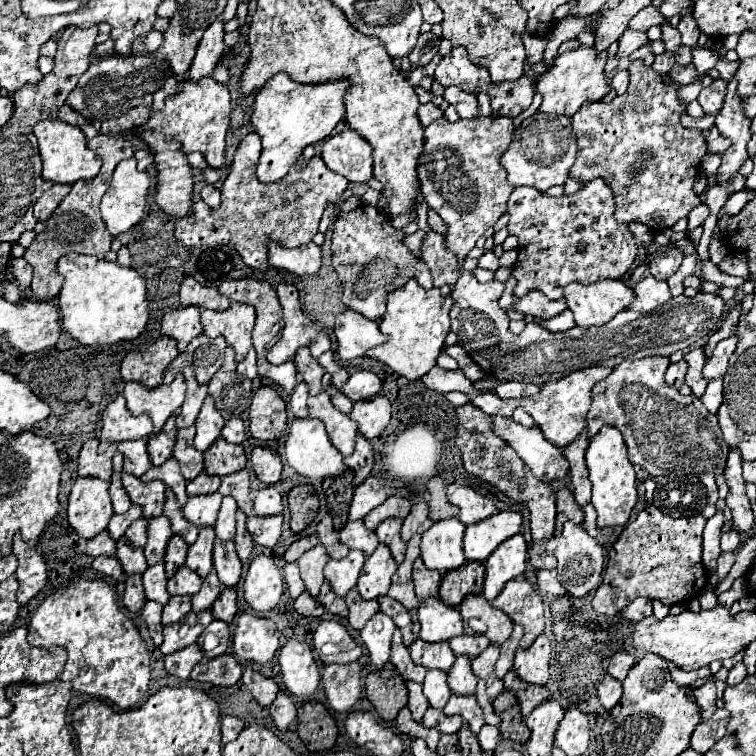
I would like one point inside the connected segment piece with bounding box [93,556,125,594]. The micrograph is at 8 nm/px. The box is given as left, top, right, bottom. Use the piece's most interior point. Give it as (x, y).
(110, 566)

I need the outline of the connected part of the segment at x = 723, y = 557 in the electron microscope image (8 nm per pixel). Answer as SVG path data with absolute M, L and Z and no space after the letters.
M732 552L722 553L717 560L717 576L719 578L719 582L725 578L725 576L731 570L733 564L735 563L735 555Z

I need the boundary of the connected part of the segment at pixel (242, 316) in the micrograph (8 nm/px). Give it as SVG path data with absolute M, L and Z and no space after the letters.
M233 302L225 312L201 312L201 324L209 338L223 336L225 342L235 350L237 362L241 362L253 348L251 332L255 326L255 308Z

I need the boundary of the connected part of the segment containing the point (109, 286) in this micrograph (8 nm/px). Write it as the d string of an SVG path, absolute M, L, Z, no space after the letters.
M65 254L57 272L65 278L59 294L61 322L67 334L81 344L115 344L121 340L135 340L145 332L149 322L145 280L135 268L123 268L117 262L97 260L93 256Z

